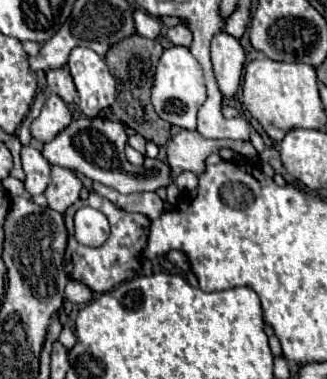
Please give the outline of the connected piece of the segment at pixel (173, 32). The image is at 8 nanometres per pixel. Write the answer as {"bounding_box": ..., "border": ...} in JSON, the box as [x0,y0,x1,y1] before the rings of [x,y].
{"bounding_box":[167,25,191,47],"border":[[[177,25],[177,27],[167,29],[167,37],[175,45],[183,45],[183,47],[189,47],[191,45],[191,31],[187,27],[183,27],[183,25]]]}

